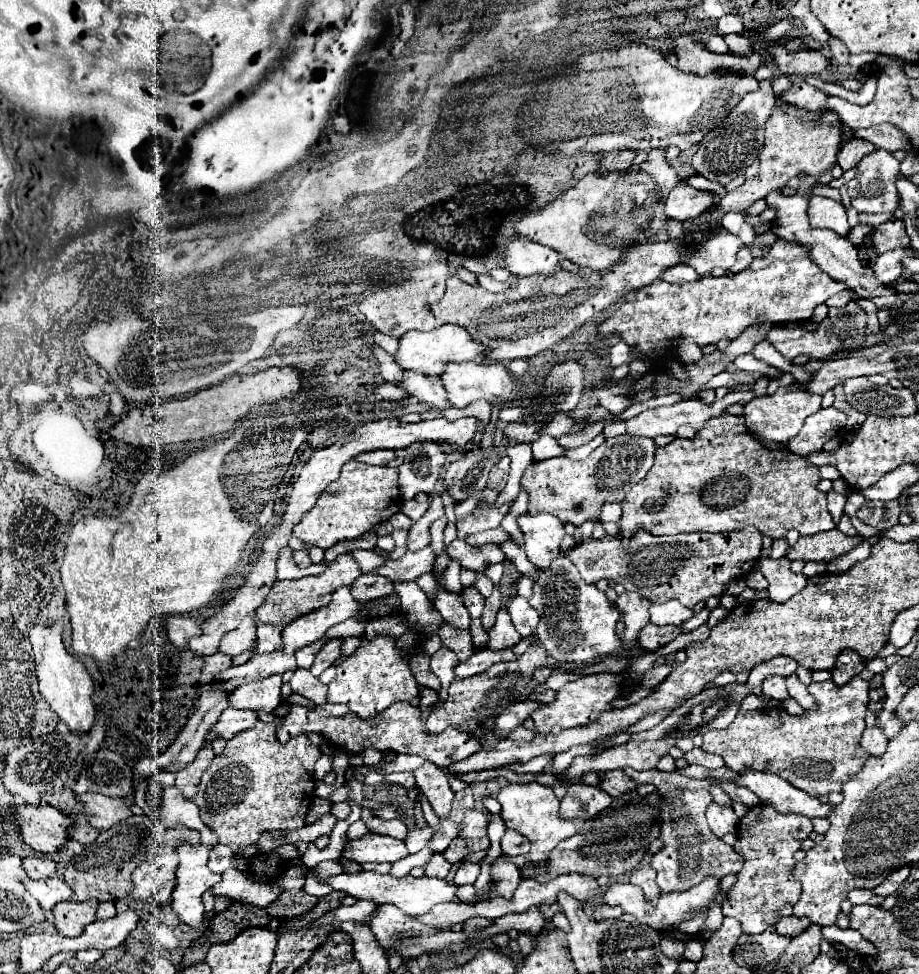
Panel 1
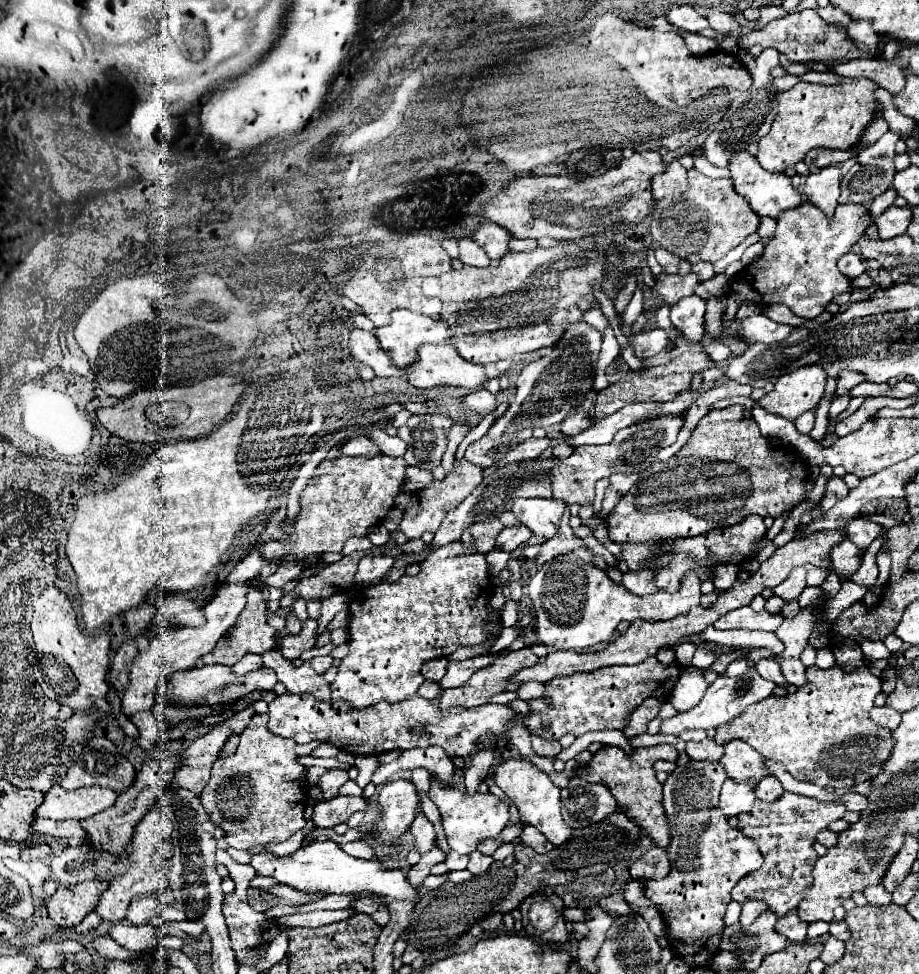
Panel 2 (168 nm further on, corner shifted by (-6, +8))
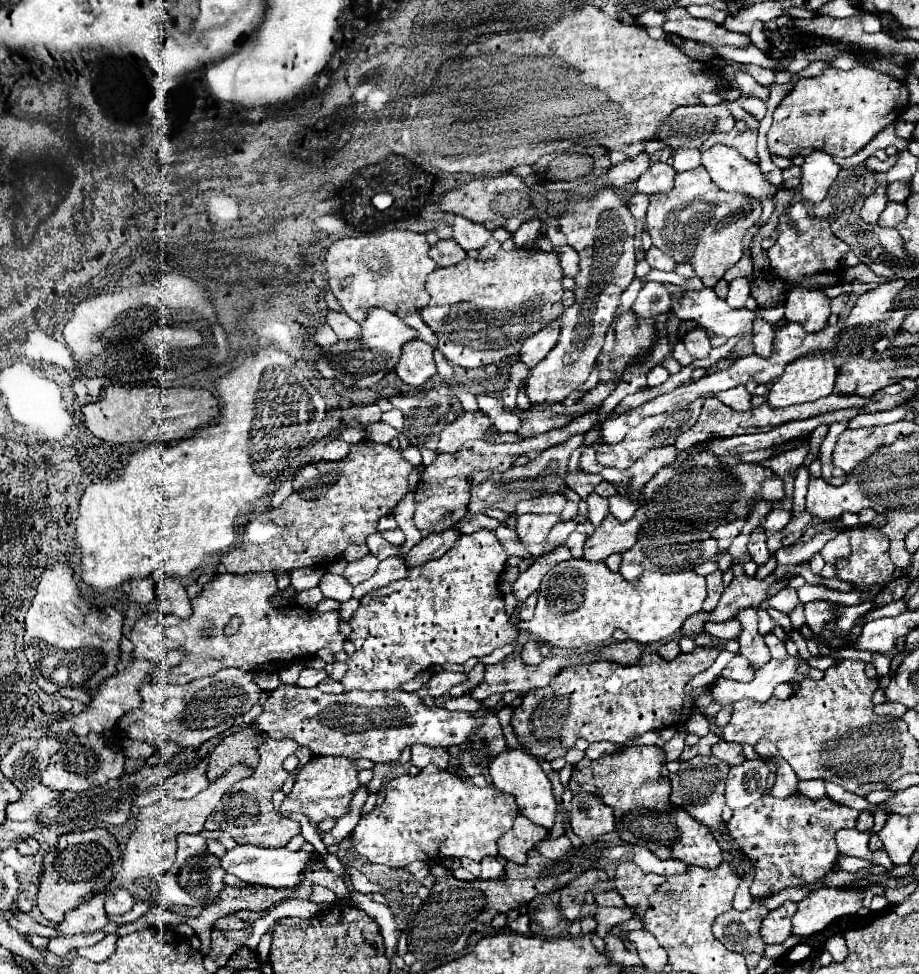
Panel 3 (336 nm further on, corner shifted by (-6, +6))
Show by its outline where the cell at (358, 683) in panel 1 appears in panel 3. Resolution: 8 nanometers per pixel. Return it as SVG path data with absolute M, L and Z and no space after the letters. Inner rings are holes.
M481 529L471 535L461 535L459 541L439 559L427 561L421 567L411 567L407 575L387 587L373 589L359 599L359 609L349 619L351 625L351 641L357 647L355 655L349 657L347 665L349 671L341 679L345 691L387 691L399 689L401 683L413 679L417 673L445 663L459 663L463 665L471 657L485 657L491 655L495 649L513 643L519 637L517 627L511 623L503 595L497 587L503 567L507 563L507 553L493 531ZM405 633L411 633L409 641L411 647L405 647Z

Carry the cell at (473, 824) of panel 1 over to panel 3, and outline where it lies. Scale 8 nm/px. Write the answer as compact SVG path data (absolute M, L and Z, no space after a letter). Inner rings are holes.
M435 765L421 769L419 775L397 775L385 787L385 801L377 805L367 817L359 821L353 831L353 849L369 859L371 863L381 863L387 867L407 867L413 861L433 863L439 857L469 857L481 861L483 857L497 857L497 841L511 827L519 815L513 795L501 793L497 787L477 787L473 783L461 781L455 773L443 771Z

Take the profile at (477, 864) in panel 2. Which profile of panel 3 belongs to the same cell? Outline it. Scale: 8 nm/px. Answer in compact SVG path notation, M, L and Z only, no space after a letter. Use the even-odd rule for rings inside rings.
M485 857L481 861L481 879L503 879L505 865L499 863L495 857Z

